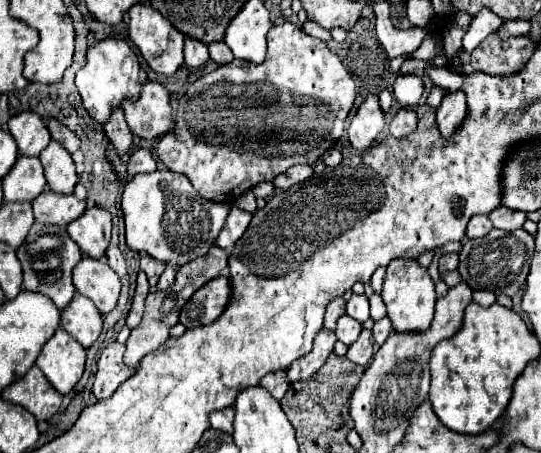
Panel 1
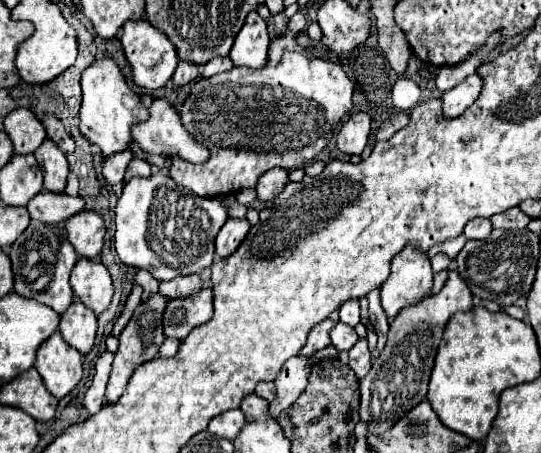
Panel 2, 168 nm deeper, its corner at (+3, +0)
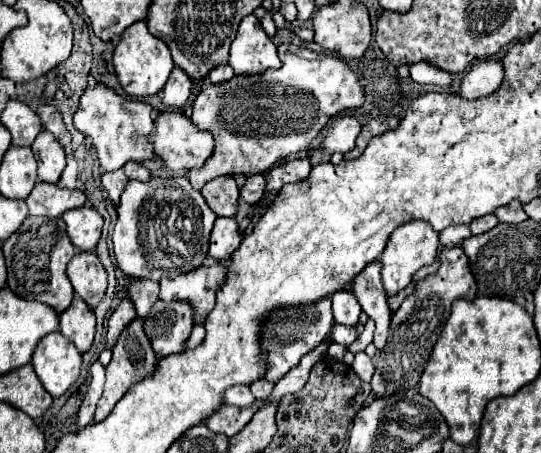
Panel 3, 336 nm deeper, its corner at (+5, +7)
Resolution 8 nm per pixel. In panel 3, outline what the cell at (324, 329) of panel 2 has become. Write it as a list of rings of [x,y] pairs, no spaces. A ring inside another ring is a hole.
[[[329,298],[319,300],[315,304],[305,304],[305,306],[295,306],[295,308],[271,312],[269,318],[263,324],[263,334],[261,334],[263,348],[269,354],[265,378],[271,380],[271,382],[277,382],[281,376],[285,376],[293,366],[299,364],[303,354],[313,350],[329,334],[333,322],[335,320],[333,320]]]

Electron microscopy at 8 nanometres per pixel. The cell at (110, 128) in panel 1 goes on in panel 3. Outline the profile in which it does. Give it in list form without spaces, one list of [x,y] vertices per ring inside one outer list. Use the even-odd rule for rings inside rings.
[[[115,170],[115,172],[105,172],[101,176],[101,182],[103,182],[103,188],[107,190],[109,198],[117,204],[119,202],[119,196],[121,192],[125,190],[125,184],[127,184],[127,176],[123,174],[123,170]]]

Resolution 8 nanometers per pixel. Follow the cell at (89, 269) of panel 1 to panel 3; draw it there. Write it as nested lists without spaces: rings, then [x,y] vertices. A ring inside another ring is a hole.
[[[77,252],[71,258],[71,264],[67,264],[67,276],[73,284],[73,290],[91,306],[97,308],[97,304],[103,300],[107,290],[107,272],[97,258],[95,252]]]

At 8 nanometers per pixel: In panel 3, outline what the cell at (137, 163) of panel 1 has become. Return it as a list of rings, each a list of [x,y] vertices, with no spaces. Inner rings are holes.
[[[127,162],[127,164],[123,166],[123,172],[125,172],[125,176],[127,176],[129,180],[141,180],[141,182],[147,182],[147,180],[151,178],[151,174],[149,174],[149,170],[147,170],[145,164]]]

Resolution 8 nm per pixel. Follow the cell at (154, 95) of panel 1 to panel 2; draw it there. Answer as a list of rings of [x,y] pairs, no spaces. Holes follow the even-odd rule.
[[[155,99],[149,109],[149,115],[151,115],[149,121],[133,127],[133,139],[135,139],[135,143],[139,143],[139,147],[143,151],[165,155],[165,157],[179,155],[181,159],[185,159],[189,163],[203,163],[209,159],[209,149],[193,139],[193,135],[183,127],[179,113],[165,99]]]

